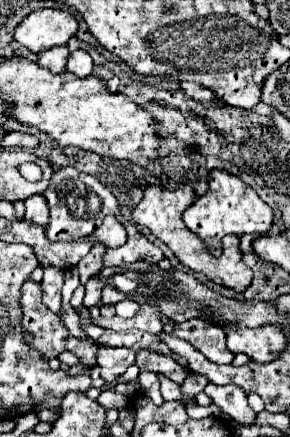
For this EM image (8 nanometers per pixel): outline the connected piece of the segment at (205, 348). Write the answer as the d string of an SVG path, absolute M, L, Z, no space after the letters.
M192 318L184 324L170 322L164 326L164 330L194 344L194 348L198 348L208 360L216 364L230 364L234 360L234 354L226 348L226 334L218 324L210 324L202 318Z

